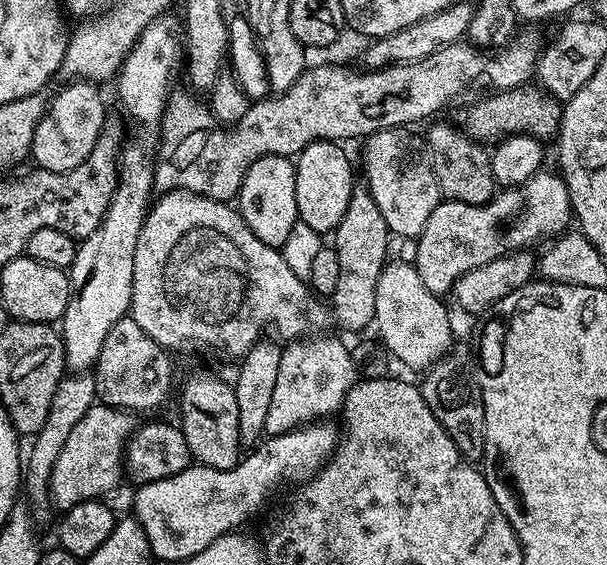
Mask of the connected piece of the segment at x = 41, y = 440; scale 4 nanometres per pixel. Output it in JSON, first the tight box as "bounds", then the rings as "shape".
{"bounds":[25,370,96,504],"shape":[[[75,370],[64,375],[63,381],[57,386],[57,394],[53,394],[53,402],[49,402],[49,414],[45,417],[45,426],[35,433],[30,441],[31,453],[25,456],[25,496],[35,504],[47,504],[49,500],[49,485],[53,466],[57,462],[57,454],[61,454],[73,426],[85,418],[85,414],[96,404],[95,378],[90,371]]]}

